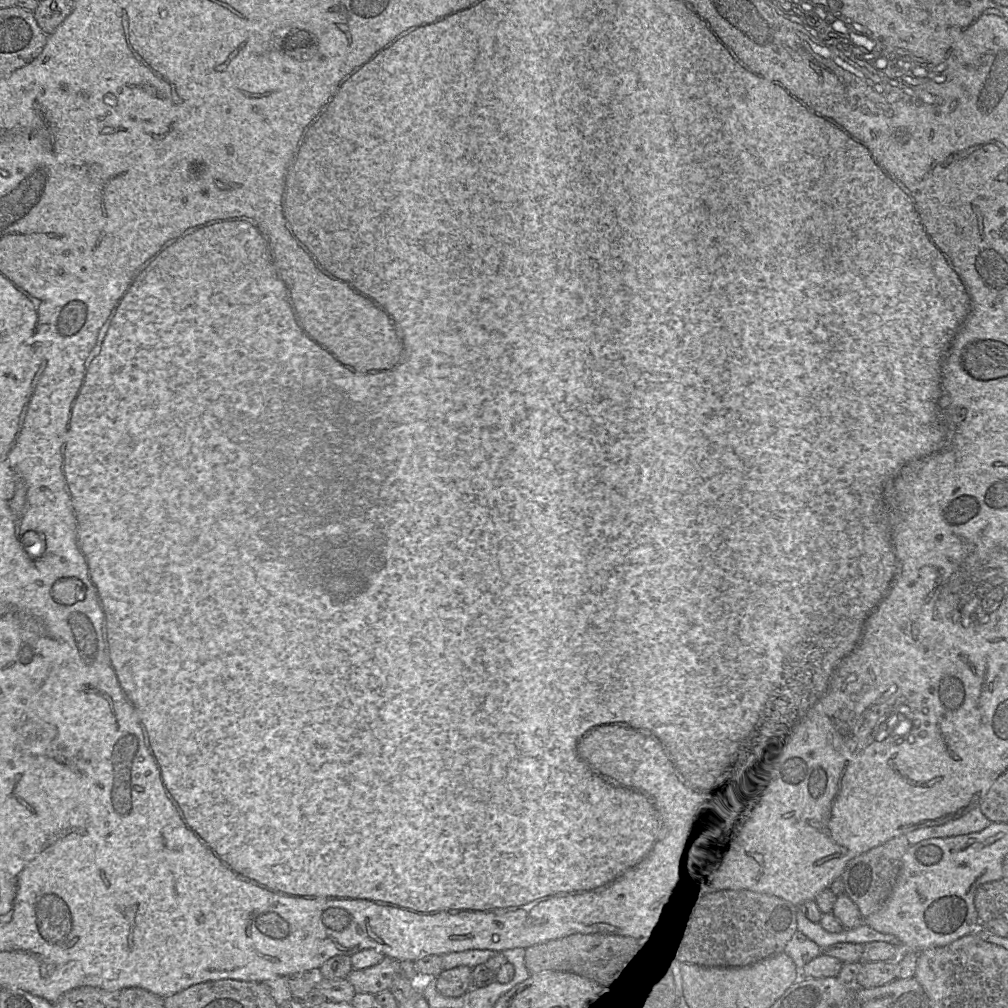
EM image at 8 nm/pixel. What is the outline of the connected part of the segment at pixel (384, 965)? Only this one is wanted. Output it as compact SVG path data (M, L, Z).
M383 956L373 966L352 969L346 978L354 987L356 993L371 993L374 995L381 990L389 989L395 975L396 960L389 956Z

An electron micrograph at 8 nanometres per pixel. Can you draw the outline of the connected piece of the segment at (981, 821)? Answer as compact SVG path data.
M979 806L964 816L942 825L928 826L907 833L911 845L929 838L943 838L979 832L992 822L982 813Z

